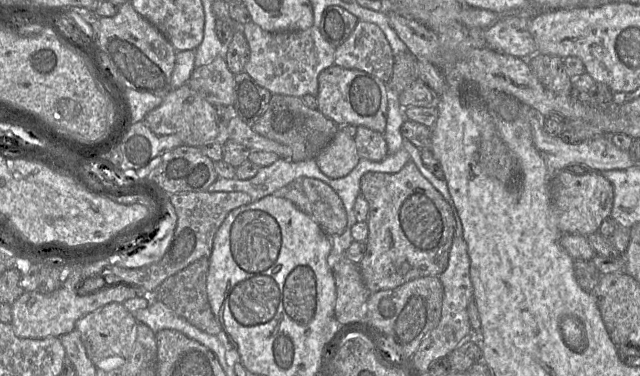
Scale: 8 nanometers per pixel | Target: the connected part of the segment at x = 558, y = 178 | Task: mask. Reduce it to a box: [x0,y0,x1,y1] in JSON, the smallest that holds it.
[550,169,613,236]

